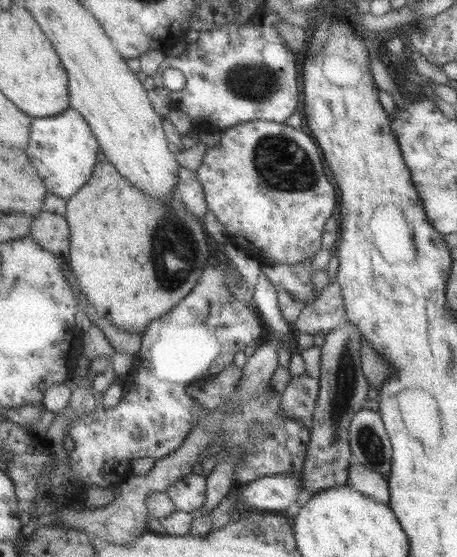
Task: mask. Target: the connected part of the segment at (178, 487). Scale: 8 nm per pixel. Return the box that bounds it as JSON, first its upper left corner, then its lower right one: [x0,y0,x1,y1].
[165,472,206,512]

